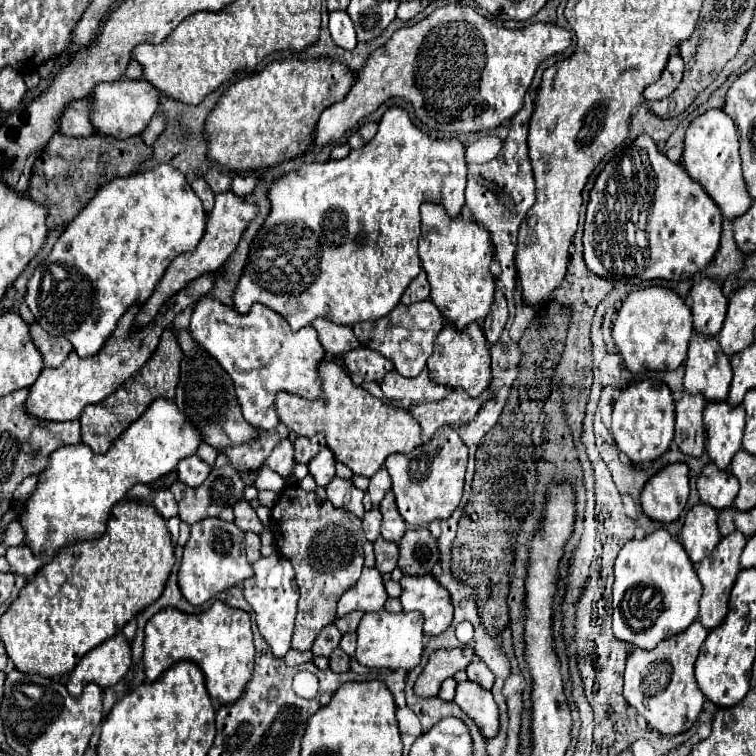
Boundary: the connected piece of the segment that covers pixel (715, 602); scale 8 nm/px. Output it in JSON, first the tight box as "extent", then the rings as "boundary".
{"extent":[698,531,746,629],"boundary":[[[734,531],[726,537],[722,537],[720,543],[716,545],[716,549],[712,551],[712,555],[698,565],[698,577],[700,577],[702,587],[704,587],[704,593],[702,593],[702,599],[700,599],[700,623],[706,625],[708,629],[714,629],[716,623],[720,623],[726,617],[728,595],[730,595],[730,589],[736,581],[736,575],[742,569],[740,553],[742,553],[744,545],[746,545],[746,537],[740,531]]]}

